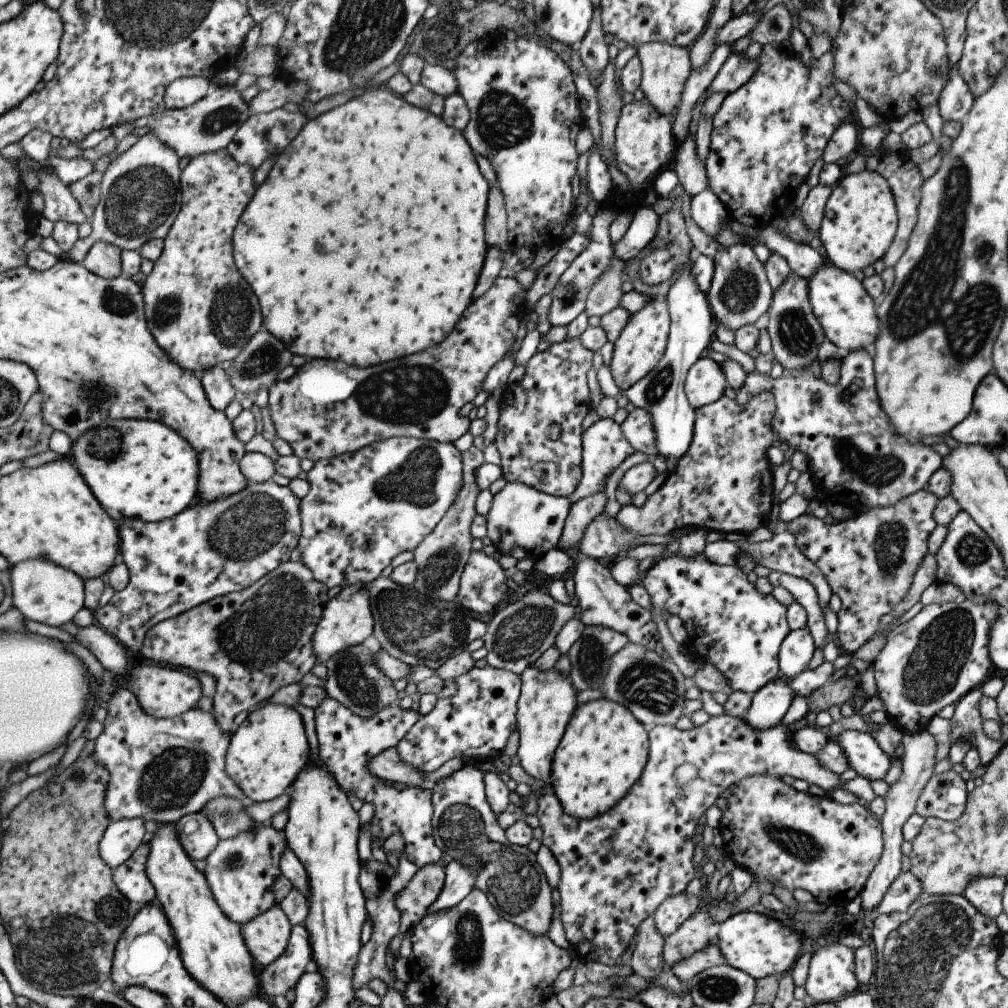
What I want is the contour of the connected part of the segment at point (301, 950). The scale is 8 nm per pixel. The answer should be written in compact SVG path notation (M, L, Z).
M301 924L291 926L283 954L272 964L257 970L260 994L270 999L276 995L285 996L295 987L299 976L305 973L305 965L309 961L311 948L307 942L307 930Z

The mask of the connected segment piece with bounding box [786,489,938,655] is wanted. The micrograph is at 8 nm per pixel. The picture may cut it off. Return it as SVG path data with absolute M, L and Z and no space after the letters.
M919 490L910 496L901 498L897 503L887 507L861 509L848 520L825 524L809 514L787 522L787 530L795 528L795 547L801 555L809 560L821 572L832 594L841 601L841 608L836 613L837 633L833 639L845 654L857 652L880 628L879 618L891 613L893 608L905 598L910 588L913 574L927 553L927 540L935 528L933 510L938 502L937 496L929 490Z

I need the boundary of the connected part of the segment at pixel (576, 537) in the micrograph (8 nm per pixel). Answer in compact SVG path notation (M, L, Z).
M596 493L583 496L569 506L557 548L561 546L565 551L578 544L585 532L585 526L593 520L593 516L597 516L601 510L604 510L605 504L607 504L607 498L604 494Z

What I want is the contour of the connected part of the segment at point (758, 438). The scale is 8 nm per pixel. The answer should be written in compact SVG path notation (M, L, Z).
M757 392L745 404L737 404L736 398L729 399L722 395L712 404L695 409L693 435L687 452L681 456L674 469L667 473L664 484L647 496L643 506L636 508L631 503L621 506L615 516L619 526L625 526L629 532L639 536L662 536L678 529L699 529L725 535L747 534L766 527L774 498L772 472L765 456L765 450L776 444L771 426L773 410L775 400L771 392Z

